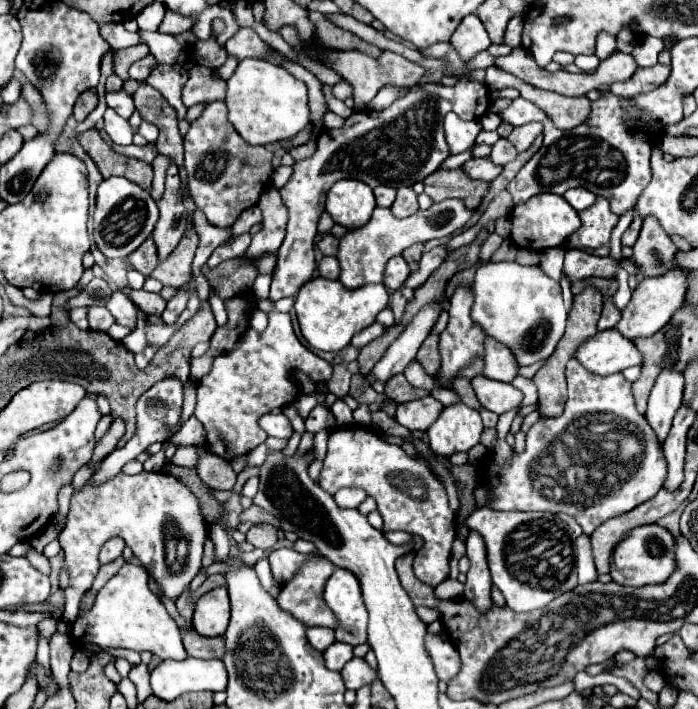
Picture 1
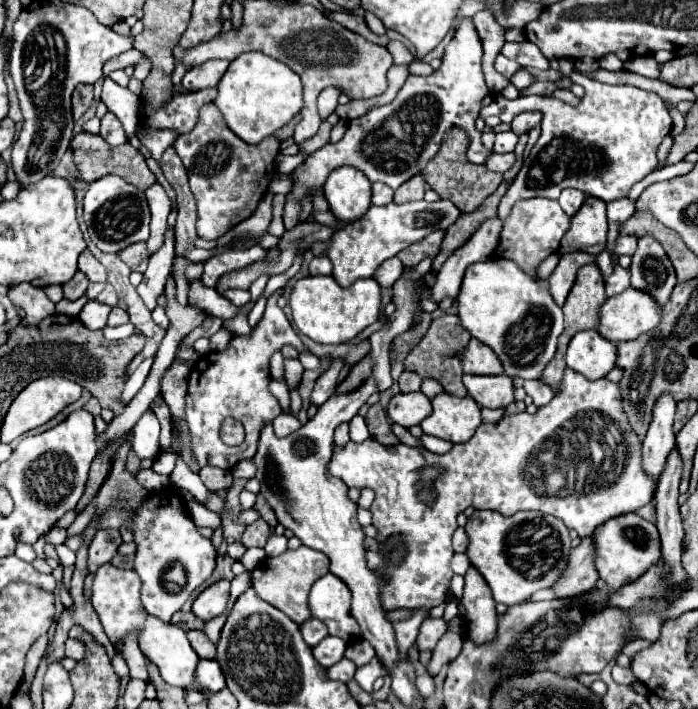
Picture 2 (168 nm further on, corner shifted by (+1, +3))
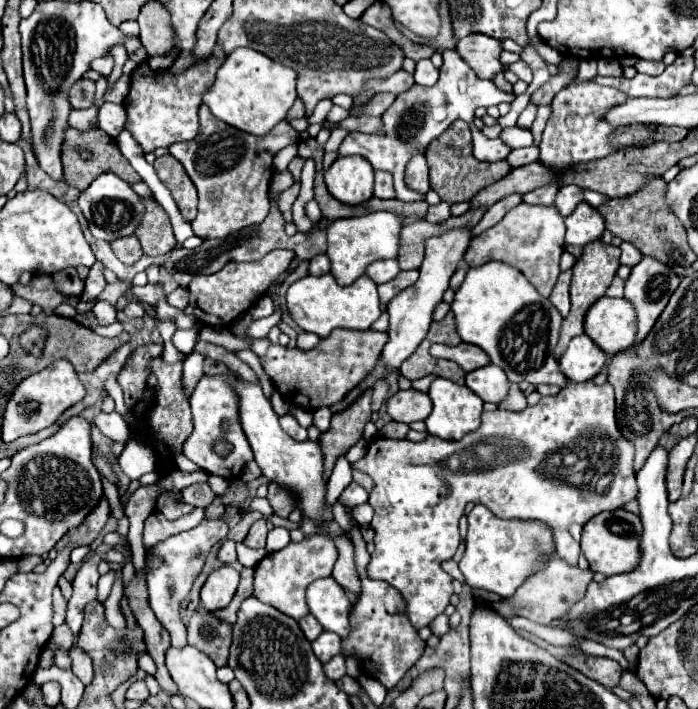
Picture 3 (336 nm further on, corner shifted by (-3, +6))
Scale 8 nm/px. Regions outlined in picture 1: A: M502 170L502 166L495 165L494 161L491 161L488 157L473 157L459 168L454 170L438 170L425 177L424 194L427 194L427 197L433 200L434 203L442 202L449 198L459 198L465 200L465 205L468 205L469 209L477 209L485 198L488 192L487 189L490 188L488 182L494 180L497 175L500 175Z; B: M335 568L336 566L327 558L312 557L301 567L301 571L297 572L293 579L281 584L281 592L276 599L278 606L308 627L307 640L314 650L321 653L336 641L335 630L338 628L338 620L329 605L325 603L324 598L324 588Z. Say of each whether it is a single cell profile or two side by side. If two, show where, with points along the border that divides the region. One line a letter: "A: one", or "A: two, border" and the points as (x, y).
A: two, border (461, 167), (462, 171), (470, 179), (483, 180), (487, 183)
B: two, border (308, 627), (327, 626), (334, 631)

